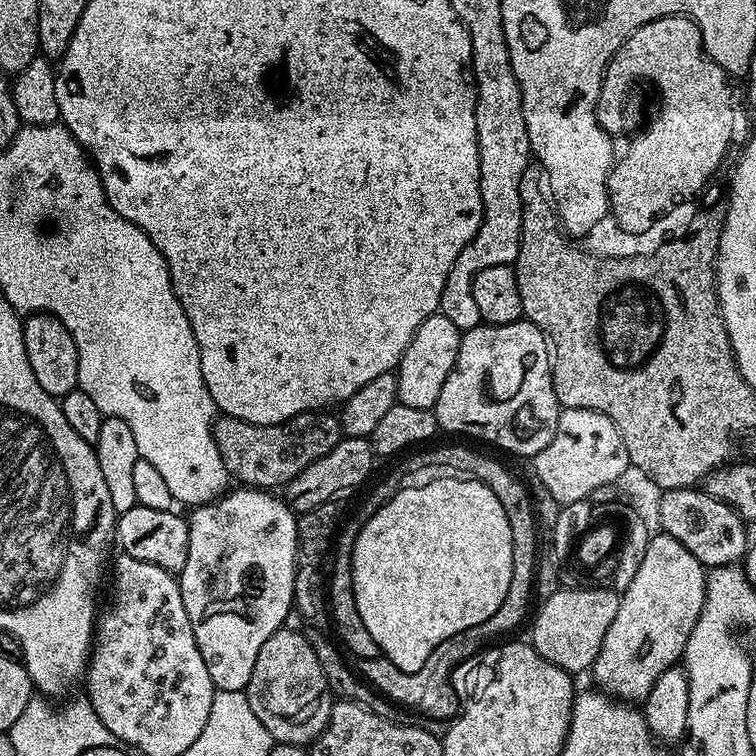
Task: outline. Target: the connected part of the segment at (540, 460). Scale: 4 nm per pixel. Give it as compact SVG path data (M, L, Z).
M566 408L561 411L554 438L533 457L532 464L534 464L535 479L546 486L546 490L549 490L551 496L562 506L591 497L592 492L599 486L617 483L624 470L631 465L625 443L622 442L621 435L618 434L617 427L610 418L606 418L601 412L585 408Z

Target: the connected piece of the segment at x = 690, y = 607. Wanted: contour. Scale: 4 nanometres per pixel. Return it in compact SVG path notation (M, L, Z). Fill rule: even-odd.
M664 532L649 535L646 555L642 557L630 586L620 593L618 614L614 614L614 622L610 622L606 638L602 638L602 650L598 650L598 658L591 666L590 676L596 679L595 687L617 700L643 702L654 682L658 682L668 668L681 663L686 642L690 642L690 630L694 630L694 622L698 622L698 614L702 614L707 581L704 565L686 550L686 546L682 546L682 542L678 542L678 538L670 538Z

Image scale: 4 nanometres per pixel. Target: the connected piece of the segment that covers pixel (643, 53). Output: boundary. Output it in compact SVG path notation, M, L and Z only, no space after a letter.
M663 16L654 22L646 22L646 26L634 30L634 34L630 34L630 38L622 42L616 55L610 58L600 83L596 117L602 130L610 134L616 132L615 128L620 124L620 107L635 80L649 80L656 87L660 105L657 106L652 121L645 126L638 142L633 141L629 145L627 160L623 160L619 167L611 165L607 173L606 190L613 196L616 214L620 216L620 220L624 220L625 228L647 228L650 218L656 212L668 208L670 200L652 200L652 194L656 194L656 190L662 190L662 184L682 186L682 180L686 178L688 193L693 198L700 196L700 191L707 186L708 179L715 174L716 167L723 162L724 155L732 144L732 131L736 128L736 104L732 101L729 73L705 52L700 28L692 21L691 16Z

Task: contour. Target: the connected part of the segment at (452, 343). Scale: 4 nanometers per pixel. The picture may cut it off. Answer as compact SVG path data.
M439 314L426 318L422 326L414 334L410 346L406 346L404 356L395 369L398 382L397 401L406 406L435 409L438 394L442 394L442 382L446 382L446 374L454 366L454 358L458 358L461 330L450 322L450 318Z

